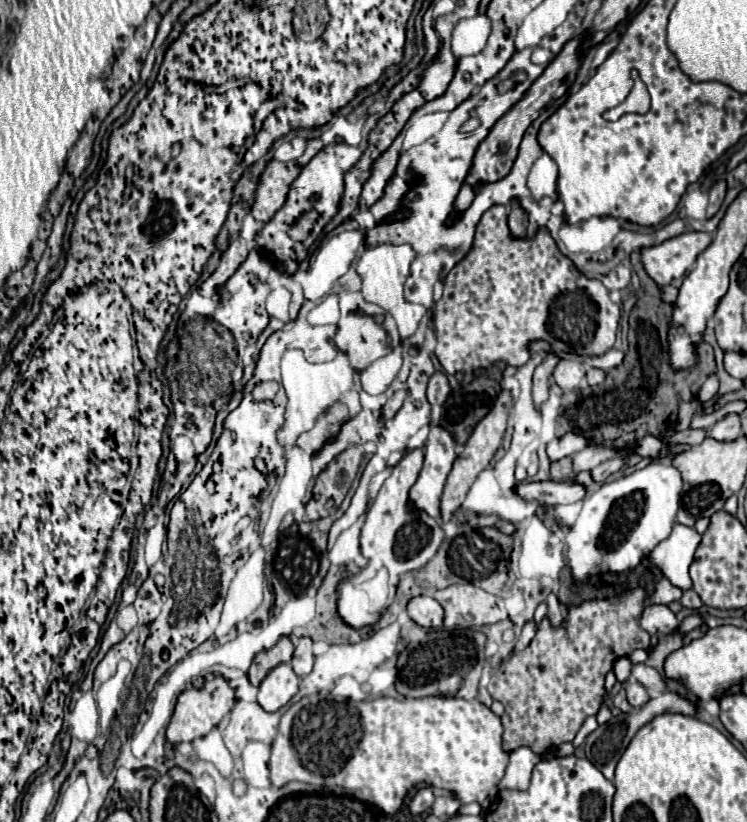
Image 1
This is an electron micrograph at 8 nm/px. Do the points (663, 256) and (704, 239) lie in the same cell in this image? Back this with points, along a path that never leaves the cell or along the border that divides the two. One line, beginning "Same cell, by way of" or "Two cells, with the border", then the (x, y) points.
Same cell, by way of (667, 250), (684, 249)

